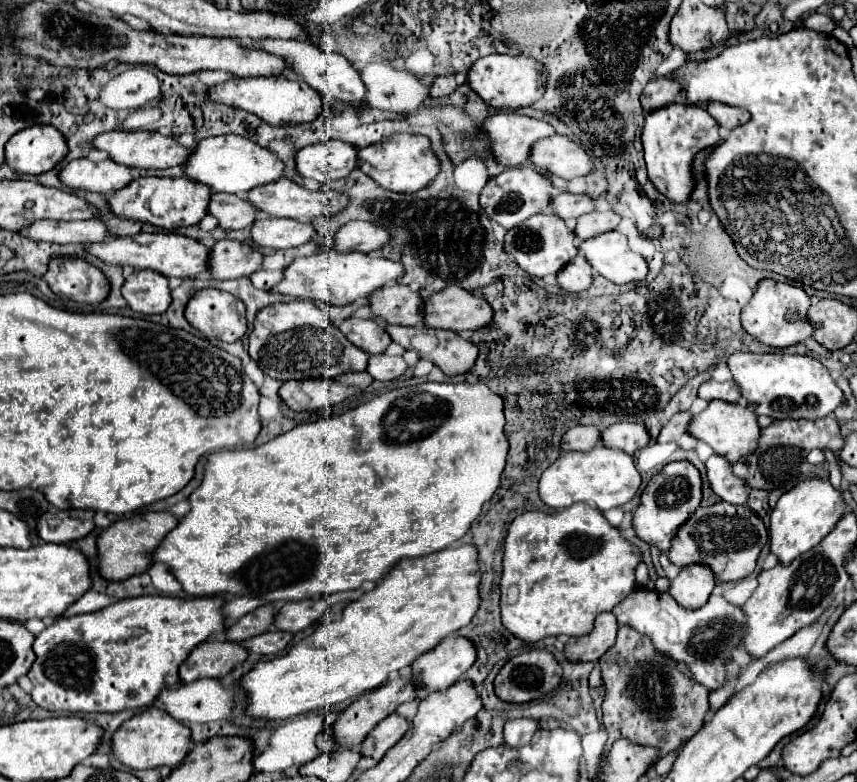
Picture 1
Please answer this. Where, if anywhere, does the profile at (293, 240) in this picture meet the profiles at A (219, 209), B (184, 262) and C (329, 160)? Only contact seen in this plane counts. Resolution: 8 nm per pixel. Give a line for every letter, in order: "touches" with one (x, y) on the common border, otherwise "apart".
A: touches (255, 218)
B: apart
C: apart

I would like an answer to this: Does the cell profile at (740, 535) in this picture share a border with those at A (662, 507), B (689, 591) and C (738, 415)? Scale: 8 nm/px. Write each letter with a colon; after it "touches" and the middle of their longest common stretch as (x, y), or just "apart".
A: touches (680, 526)
B: touches (705, 566)
C: apart

